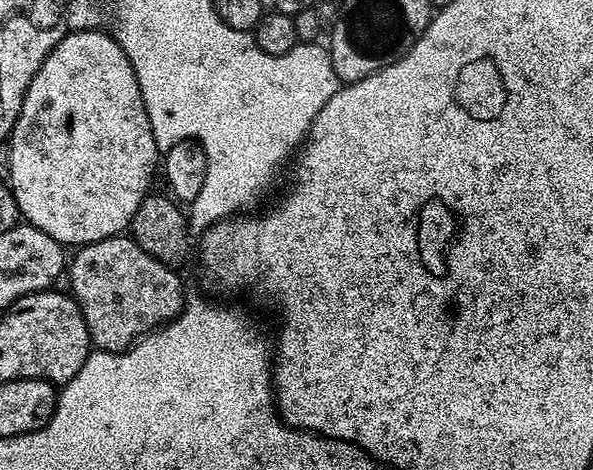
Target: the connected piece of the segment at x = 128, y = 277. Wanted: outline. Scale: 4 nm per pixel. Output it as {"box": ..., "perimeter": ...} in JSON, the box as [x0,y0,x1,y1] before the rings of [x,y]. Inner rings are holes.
{"box":[66,234,186,352],"perimeter":[[[121,234],[85,244],[76,257],[71,257],[66,280],[72,283],[71,295],[82,310],[82,318],[88,327],[93,345],[102,352],[127,352],[137,340],[155,332],[157,328],[175,320],[184,311],[186,295],[180,280],[176,277],[177,269],[155,260],[131,235]]]}

